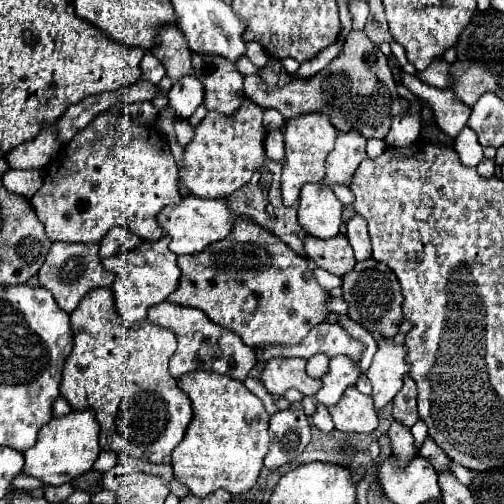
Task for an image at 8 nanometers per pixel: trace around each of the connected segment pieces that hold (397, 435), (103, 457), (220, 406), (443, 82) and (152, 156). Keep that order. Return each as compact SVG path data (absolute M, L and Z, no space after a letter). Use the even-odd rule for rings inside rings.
M393 421L389 427L391 443L393 443L393 453L399 459L399 465L403 467L413 455L417 455L417 447L415 447L415 439L409 427L405 427L401 421Z
M103 451L101 455L99 455L99 459L95 461L95 469L97 471L101 471L101 473L105 473L105 471L109 471L113 465L117 463L117 455L113 453L113 451Z
M209 371L187 373L179 377L177 383L191 399L193 419L183 441L171 453L175 479L187 485L195 497L207 497L217 489L225 489L233 497L251 491L263 469L263 457L269 445L269 415L261 399L241 381Z
M433 59L425 71L415 73L423 83L445 89L449 85L449 63L445 59Z
M103 111L63 145L57 159L45 169L43 185L31 205L51 241L99 243L117 225L145 241L157 241L163 235L157 213L179 201L177 165L167 139L151 139L151 129L131 123L121 113Z

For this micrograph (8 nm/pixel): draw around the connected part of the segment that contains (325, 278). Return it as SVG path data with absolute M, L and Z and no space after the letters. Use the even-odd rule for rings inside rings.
M327 273L327 275L315 275L315 279L317 279L317 283L319 283L323 289L327 289L327 291L341 285L341 277L331 275L331 273Z

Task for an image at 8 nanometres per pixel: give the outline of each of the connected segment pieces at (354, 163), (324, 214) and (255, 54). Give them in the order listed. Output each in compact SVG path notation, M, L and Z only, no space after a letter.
M351 129L347 133L339 133L333 151L327 155L327 175L325 183L341 183L347 185L359 163L365 159L365 143L367 139L357 131Z
M305 183L297 207L299 223L313 237L335 237L341 227L341 207L343 203L325 183Z
M247 43L247 57L257 65L263 67L269 61L269 55L265 53L265 49L259 43Z

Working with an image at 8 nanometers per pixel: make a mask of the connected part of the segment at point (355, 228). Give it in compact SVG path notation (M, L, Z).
M355 215L349 223L347 223L347 239L353 247L355 259L361 261L361 259L367 259L371 257L371 237L369 237L369 231L367 231L367 223L363 217Z

